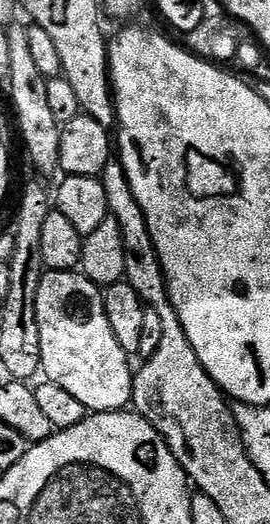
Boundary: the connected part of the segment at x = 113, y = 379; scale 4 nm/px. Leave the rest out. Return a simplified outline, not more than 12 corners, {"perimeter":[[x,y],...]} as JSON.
{"perimeter":[[80,271],[39,282],[41,372],[90,413],[133,399],[134,365]]}

